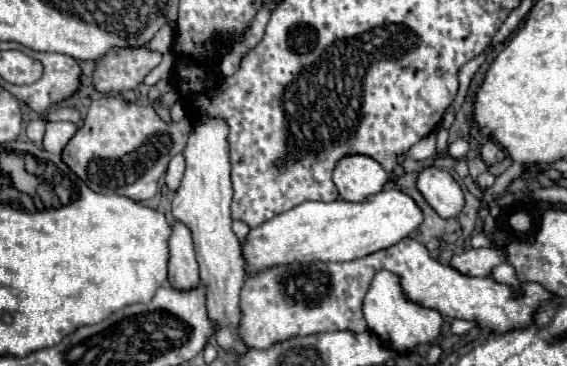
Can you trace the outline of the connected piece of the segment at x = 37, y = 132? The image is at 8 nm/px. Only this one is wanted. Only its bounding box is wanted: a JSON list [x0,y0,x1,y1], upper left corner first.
[27,118,45,144]

